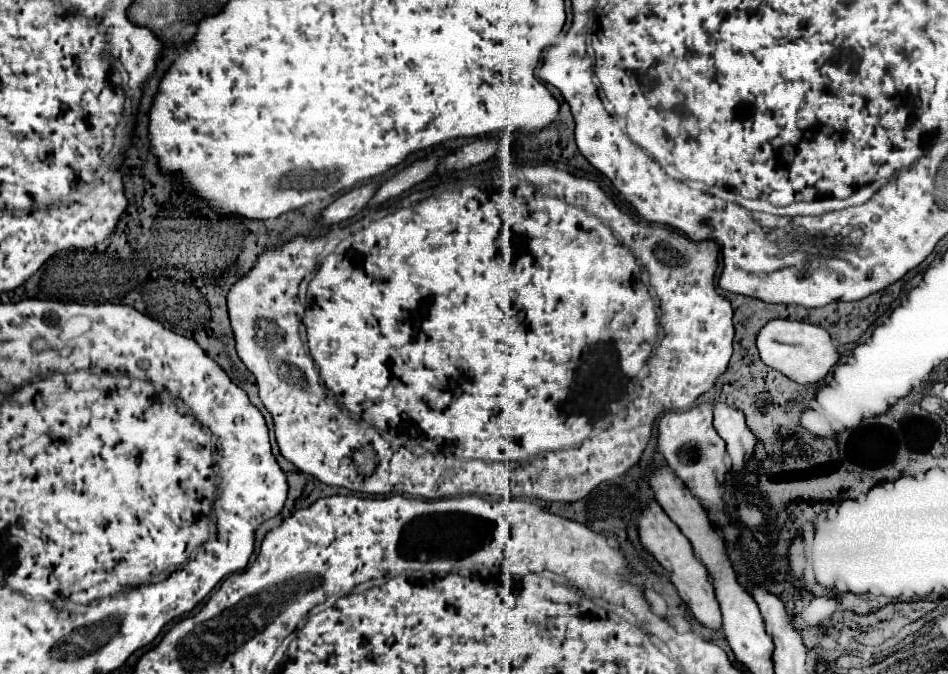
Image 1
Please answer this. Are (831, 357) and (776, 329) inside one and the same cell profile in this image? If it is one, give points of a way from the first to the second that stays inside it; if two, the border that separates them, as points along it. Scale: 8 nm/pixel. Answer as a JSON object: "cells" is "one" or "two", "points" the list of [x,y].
{"cells":"one","points":[[805,338]]}

